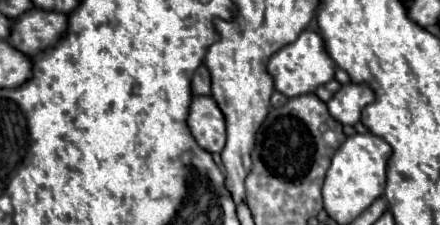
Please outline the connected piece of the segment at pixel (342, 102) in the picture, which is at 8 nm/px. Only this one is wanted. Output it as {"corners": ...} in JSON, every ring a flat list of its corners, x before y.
{"corners":[[348,83,328,101,330,115,342,125,354,125,360,121,362,109,374,101,374,93,368,85]]}

